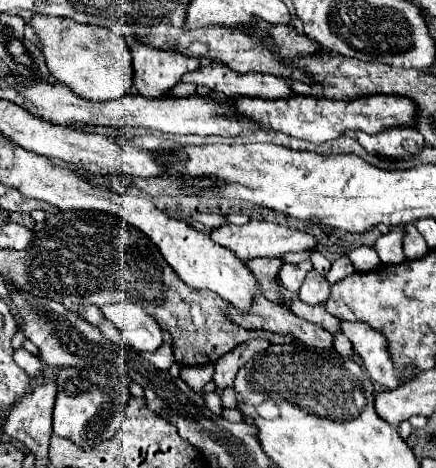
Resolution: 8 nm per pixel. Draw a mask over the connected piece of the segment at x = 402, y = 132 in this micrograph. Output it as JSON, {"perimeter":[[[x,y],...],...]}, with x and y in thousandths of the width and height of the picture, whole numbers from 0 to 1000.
{"perimeter":[[[894,271],[894,280],[872,280],[867,288],[817,280],[817,297],[844,327],[899,340],[936,340],[940,331],[927,323],[922,301],[940,288],[940,276],[945,271]]]}

